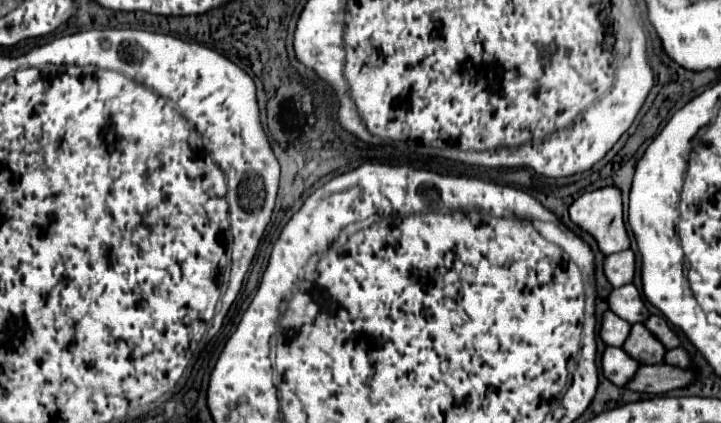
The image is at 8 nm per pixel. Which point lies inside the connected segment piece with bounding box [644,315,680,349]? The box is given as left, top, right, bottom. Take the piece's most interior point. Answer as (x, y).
(658, 325)

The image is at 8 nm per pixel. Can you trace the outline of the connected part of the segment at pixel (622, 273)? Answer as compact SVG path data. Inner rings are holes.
M626 249L626 251L620 251L620 253L608 255L606 263L604 263L604 271L606 271L608 281L614 287L622 287L622 285L632 283L634 273L636 273L636 255L634 255L634 251Z

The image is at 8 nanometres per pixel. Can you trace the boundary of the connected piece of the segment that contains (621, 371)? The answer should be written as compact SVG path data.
M606 347L604 355L602 355L602 371L618 387L628 385L634 379L638 367L640 367L640 363L636 359L632 359L624 349Z

